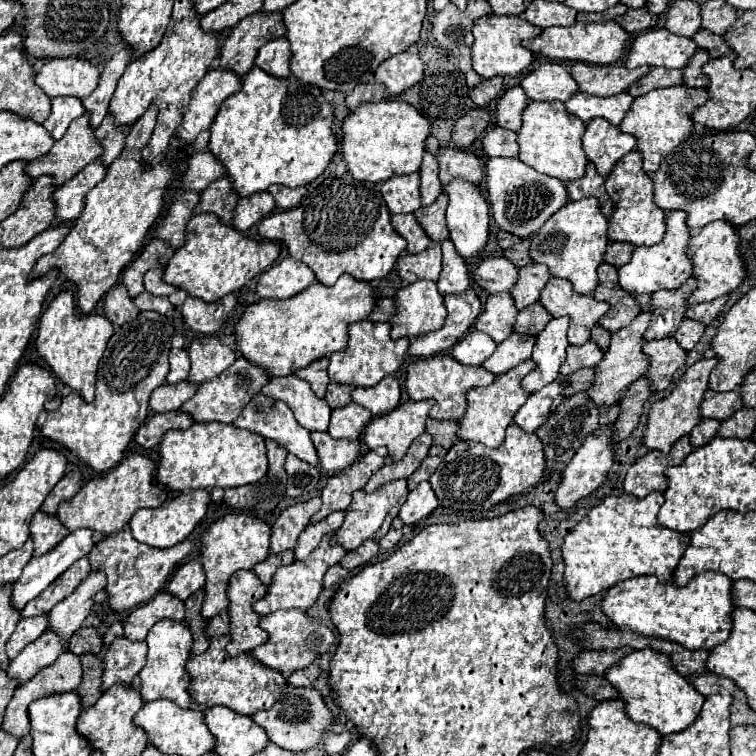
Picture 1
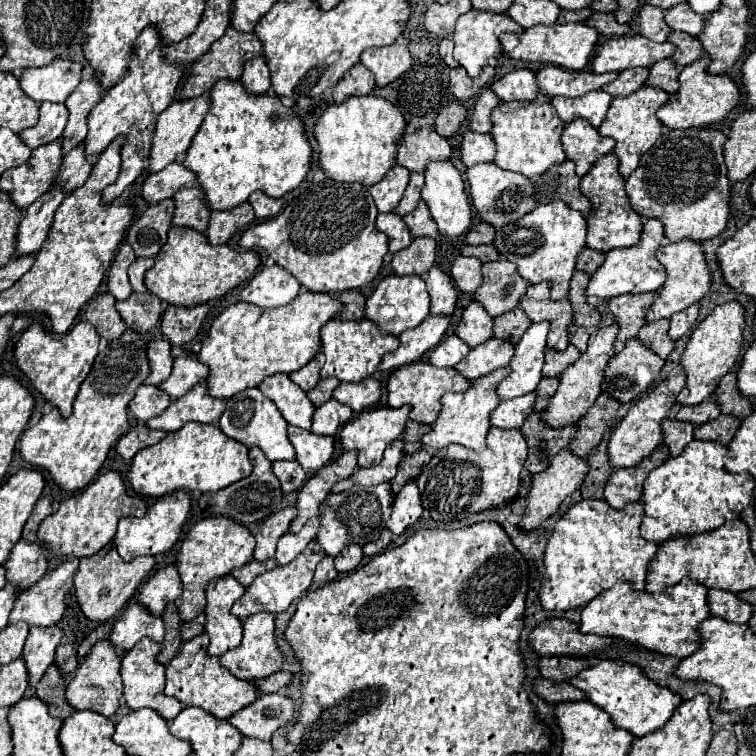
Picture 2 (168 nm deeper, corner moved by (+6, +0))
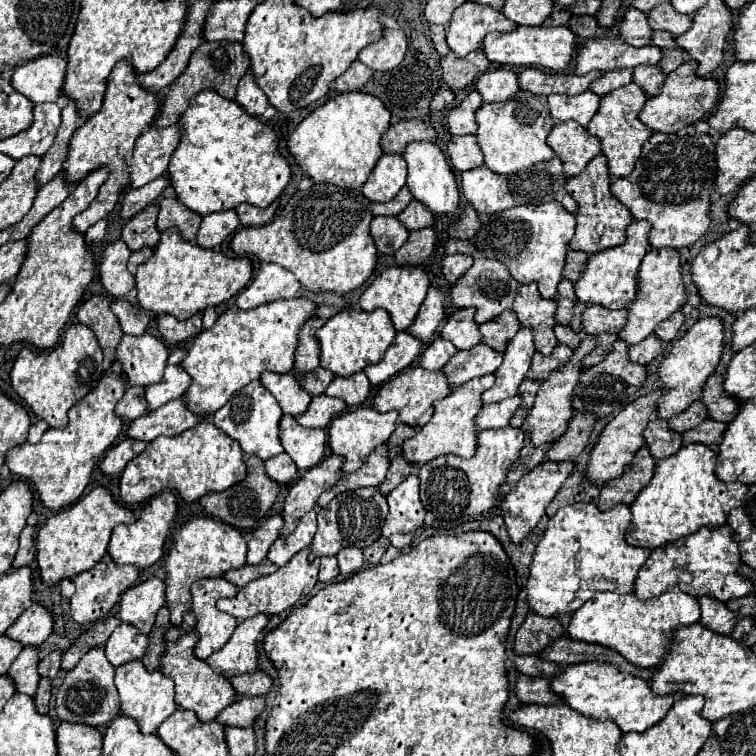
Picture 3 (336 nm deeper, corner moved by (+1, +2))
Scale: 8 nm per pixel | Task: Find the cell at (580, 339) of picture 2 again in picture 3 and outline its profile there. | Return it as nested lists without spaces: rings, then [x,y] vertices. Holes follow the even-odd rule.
[[[556,325],[554,333],[556,333],[556,337],[558,337],[560,343],[570,345],[572,349],[576,349],[580,345],[580,341],[582,341],[582,335],[576,333],[576,331],[572,331],[568,325]]]

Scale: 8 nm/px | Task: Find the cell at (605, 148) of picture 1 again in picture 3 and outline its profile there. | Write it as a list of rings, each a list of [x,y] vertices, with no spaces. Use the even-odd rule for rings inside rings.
[[[576,121],[554,125],[552,133],[548,135],[548,145],[562,159],[566,177],[582,173],[582,169],[602,151],[600,141]]]

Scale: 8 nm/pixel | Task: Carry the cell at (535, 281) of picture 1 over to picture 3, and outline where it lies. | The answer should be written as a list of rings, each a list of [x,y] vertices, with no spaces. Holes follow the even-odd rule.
[[[476,259],[470,271],[456,285],[452,285],[450,295],[456,307],[474,307],[476,309],[474,319],[478,323],[486,323],[498,317],[502,311],[510,309],[510,305],[514,305],[514,293],[518,293],[518,287],[520,283],[510,277],[510,271],[500,261]]]

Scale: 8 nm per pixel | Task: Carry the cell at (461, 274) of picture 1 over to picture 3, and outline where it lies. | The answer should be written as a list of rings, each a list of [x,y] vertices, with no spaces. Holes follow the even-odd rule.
[[[430,287],[426,301],[422,303],[422,309],[414,321],[414,325],[410,325],[408,333],[412,333],[414,337],[420,337],[422,341],[430,341],[432,335],[436,333],[436,329],[440,327],[440,323],[446,319],[446,293],[440,287]]]

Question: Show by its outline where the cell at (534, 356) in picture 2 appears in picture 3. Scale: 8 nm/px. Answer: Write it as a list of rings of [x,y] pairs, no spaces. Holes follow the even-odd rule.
[[[520,329],[504,351],[504,363],[496,369],[496,383],[482,395],[484,403],[496,403],[518,395],[534,357],[534,331]]]

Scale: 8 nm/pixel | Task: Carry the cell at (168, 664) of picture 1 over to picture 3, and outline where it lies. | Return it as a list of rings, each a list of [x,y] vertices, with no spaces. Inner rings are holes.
[[[140,659],[116,669],[116,687],[120,693],[122,713],[136,719],[142,733],[154,733],[158,725],[178,709],[174,701],[174,681],[158,671],[150,673]]]

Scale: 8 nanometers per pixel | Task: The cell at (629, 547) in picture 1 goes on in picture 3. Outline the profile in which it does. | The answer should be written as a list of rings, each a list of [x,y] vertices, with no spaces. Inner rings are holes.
[[[572,503],[562,507],[544,531],[536,547],[528,579],[528,603],[542,617],[556,617],[580,609],[592,593],[616,591],[632,593],[638,571],[650,557],[650,549],[632,547],[626,543],[626,529],[632,513],[628,505],[616,505],[610,511],[600,511],[594,503]]]

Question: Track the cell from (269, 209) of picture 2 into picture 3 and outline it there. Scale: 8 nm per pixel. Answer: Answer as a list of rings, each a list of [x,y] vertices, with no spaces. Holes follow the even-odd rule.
[[[242,203],[236,207],[236,213],[238,213],[242,225],[266,225],[266,223],[270,223],[270,219],[274,219],[276,209],[278,209],[278,203],[272,203],[266,209],[258,209],[256,205]]]

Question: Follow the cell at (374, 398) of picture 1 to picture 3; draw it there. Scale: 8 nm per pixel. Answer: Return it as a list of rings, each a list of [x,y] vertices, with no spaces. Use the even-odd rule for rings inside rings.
[[[356,373],[350,377],[334,377],[330,387],[326,389],[326,395],[338,397],[338,399],[346,401],[350,407],[356,407],[366,401],[370,389],[372,387],[370,387],[366,373]]]

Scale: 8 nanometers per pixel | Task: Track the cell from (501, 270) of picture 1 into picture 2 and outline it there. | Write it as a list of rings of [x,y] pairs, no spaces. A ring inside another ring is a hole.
[[[457,257],[451,263],[451,279],[459,291],[471,295],[481,285],[481,261],[475,257]]]

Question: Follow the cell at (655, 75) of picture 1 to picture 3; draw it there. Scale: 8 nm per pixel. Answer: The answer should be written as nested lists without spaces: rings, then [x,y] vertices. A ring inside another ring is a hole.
[[[616,69],[616,71],[608,71],[604,73],[598,81],[594,81],[590,85],[590,91],[598,93],[598,95],[606,95],[614,89],[620,89],[624,85],[630,85],[632,83],[632,69]]]

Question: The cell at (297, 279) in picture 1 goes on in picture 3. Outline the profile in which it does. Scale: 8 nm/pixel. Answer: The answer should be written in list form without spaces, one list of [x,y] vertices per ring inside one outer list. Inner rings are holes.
[[[262,263],[252,283],[238,295],[236,303],[246,311],[276,299],[294,299],[300,295],[300,291],[302,287],[290,271],[274,263]]]

